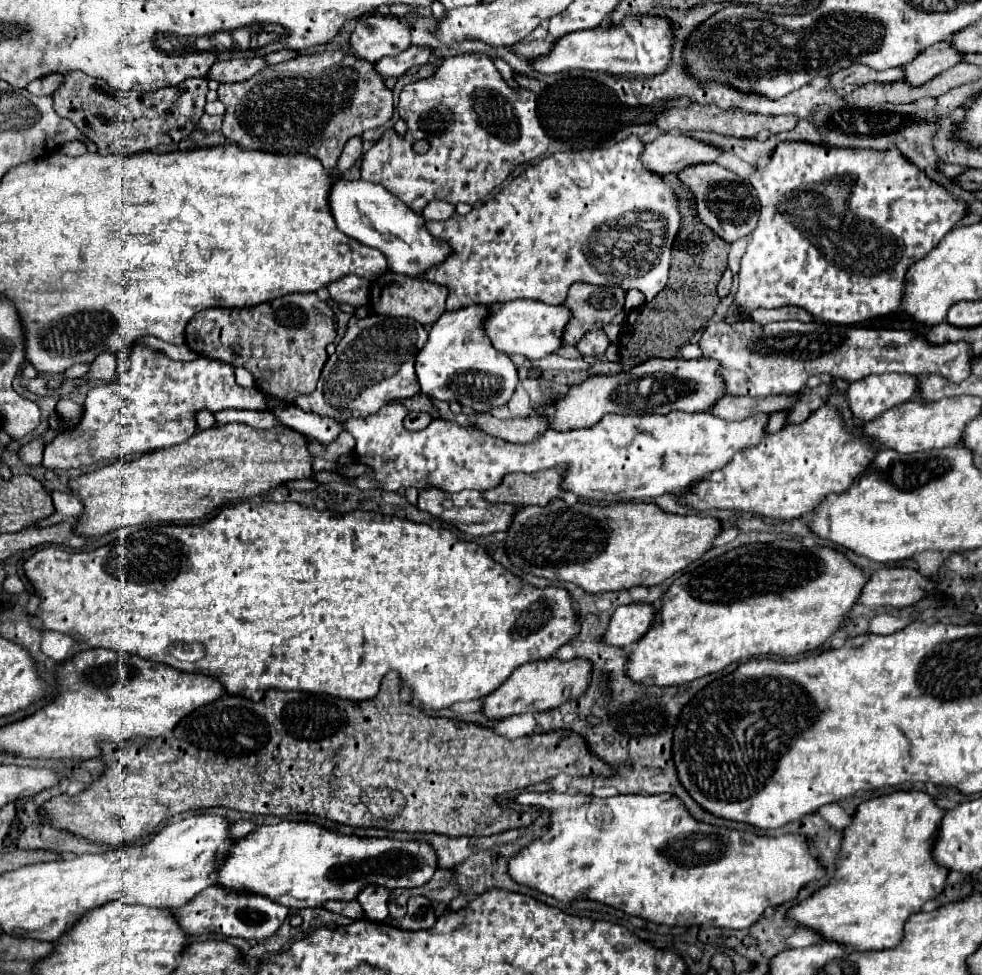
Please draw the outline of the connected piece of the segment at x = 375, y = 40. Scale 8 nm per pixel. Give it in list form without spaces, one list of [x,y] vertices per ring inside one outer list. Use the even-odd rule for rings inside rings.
[[[364,16],[356,22],[350,44],[358,58],[378,62],[384,56],[398,56],[412,46],[410,26],[392,16]]]

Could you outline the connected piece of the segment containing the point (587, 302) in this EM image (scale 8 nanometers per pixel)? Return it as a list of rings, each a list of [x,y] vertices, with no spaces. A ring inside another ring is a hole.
[[[578,282],[570,288],[566,306],[572,308],[574,320],[566,326],[566,344],[576,344],[586,332],[604,328],[624,310],[626,290],[620,286],[594,286]]]

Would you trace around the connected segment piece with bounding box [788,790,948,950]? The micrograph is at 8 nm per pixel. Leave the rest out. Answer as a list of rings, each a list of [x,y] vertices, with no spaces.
[[[898,790],[860,804],[854,822],[844,830],[836,876],[814,896],[790,908],[790,920],[818,930],[826,940],[840,942],[850,950],[886,950],[900,944],[908,918],[918,914],[924,902],[934,900],[946,888],[948,870],[940,866],[932,856],[944,814],[946,810],[940,808],[930,794],[914,790]]]

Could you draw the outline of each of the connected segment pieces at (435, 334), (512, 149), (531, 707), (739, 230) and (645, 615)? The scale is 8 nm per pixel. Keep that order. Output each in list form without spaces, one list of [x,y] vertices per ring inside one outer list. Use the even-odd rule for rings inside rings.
[[[474,304],[456,312],[444,312],[444,316],[432,326],[426,346],[416,356],[416,374],[424,394],[436,400],[460,402],[474,412],[488,412],[510,400],[520,382],[518,366],[508,354],[498,352],[490,342],[484,326],[488,318],[490,306]]]
[[[460,54],[446,58],[434,76],[406,84],[400,92],[398,112],[408,122],[408,132],[400,136],[394,128],[390,128],[382,134],[382,138],[362,156],[362,180],[384,186],[414,212],[422,212],[432,200],[474,204],[486,198],[518,164],[542,156],[550,142],[536,116],[536,94],[526,88],[510,88],[498,74],[492,58],[486,54]],[[420,138],[430,142],[430,150],[426,154],[418,154],[412,148],[412,144]]]
[[[572,658],[572,660],[546,660],[546,664],[538,664],[538,662],[530,662],[524,664],[522,668],[518,668],[516,672],[510,674],[510,680],[506,680],[506,684],[502,684],[502,688],[498,688],[498,692],[494,692],[494,696],[488,696],[484,700],[484,714],[488,718],[508,718],[514,714],[536,714],[536,712],[544,712],[544,710],[552,710],[558,708],[566,702],[572,702],[576,698],[580,698],[586,688],[590,686],[590,660],[584,658]]]
[[[698,164],[692,168],[684,168],[678,172],[678,178],[692,188],[696,194],[696,208],[698,216],[726,242],[734,242],[738,238],[750,236],[758,224],[758,196],[756,190],[740,180],[736,174],[726,170],[720,164]]]
[[[652,604],[620,606],[612,614],[604,642],[618,648],[632,646],[654,626],[654,620],[656,620],[656,610]]]

